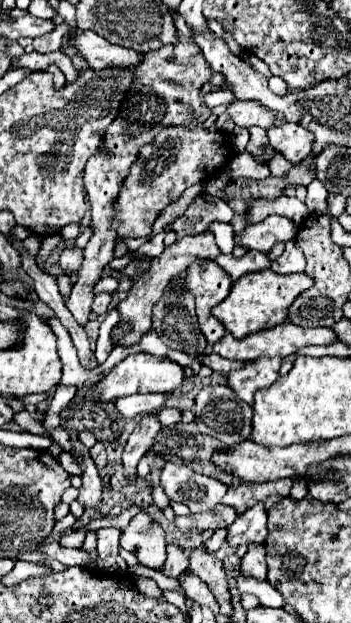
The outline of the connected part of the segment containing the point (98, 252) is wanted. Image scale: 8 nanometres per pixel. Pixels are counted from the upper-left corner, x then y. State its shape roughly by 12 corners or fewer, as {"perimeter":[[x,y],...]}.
{"perimeter":[[189,40],[145,54],[87,162],[93,238],[65,306],[89,322],[113,260],[113,200],[139,148],[209,118],[211,66]]}

